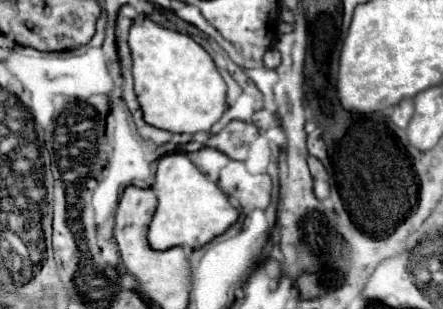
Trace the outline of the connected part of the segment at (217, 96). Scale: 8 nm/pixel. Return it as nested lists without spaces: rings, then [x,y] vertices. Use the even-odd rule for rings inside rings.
[[[143,18],[131,26],[129,48],[133,56],[135,94],[147,124],[173,134],[197,134],[209,132],[211,126],[219,122],[227,108],[227,86],[209,52],[191,36],[167,30],[149,18]]]

